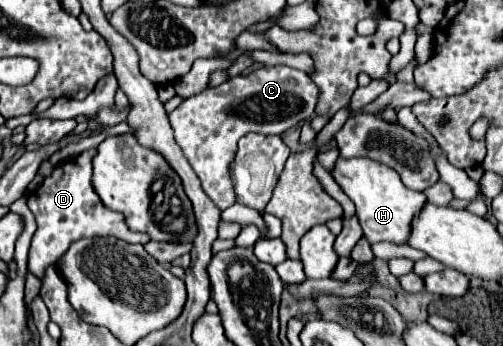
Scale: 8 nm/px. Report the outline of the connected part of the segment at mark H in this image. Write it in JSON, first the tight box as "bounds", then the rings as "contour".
{"bounds":[332,157,426,245],"contour":[[[340,157],[332,171],[332,177],[344,189],[344,193],[354,201],[358,221],[360,221],[364,237],[370,241],[370,245],[380,243],[380,241],[408,245],[414,217],[426,205],[424,193],[404,187],[398,173],[394,173],[394,169],[390,169],[382,163],[376,163],[372,159],[364,159],[364,157],[358,157],[358,159]]]}

